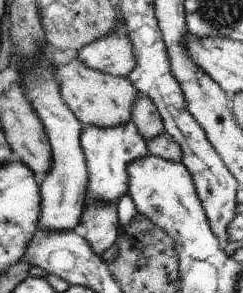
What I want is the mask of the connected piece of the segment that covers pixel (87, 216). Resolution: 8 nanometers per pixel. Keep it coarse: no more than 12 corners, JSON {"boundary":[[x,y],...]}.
{"boundary":[[85,202],[77,231],[98,258],[116,244],[114,202]]}

